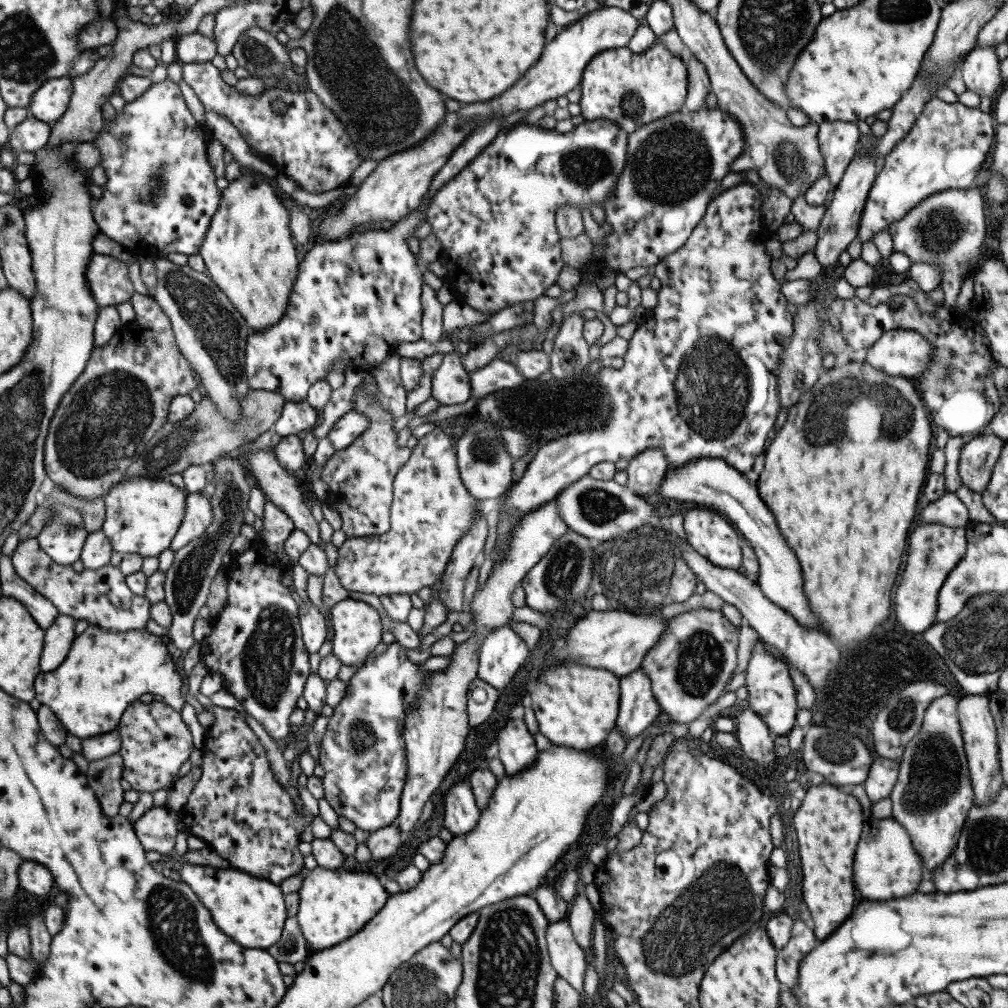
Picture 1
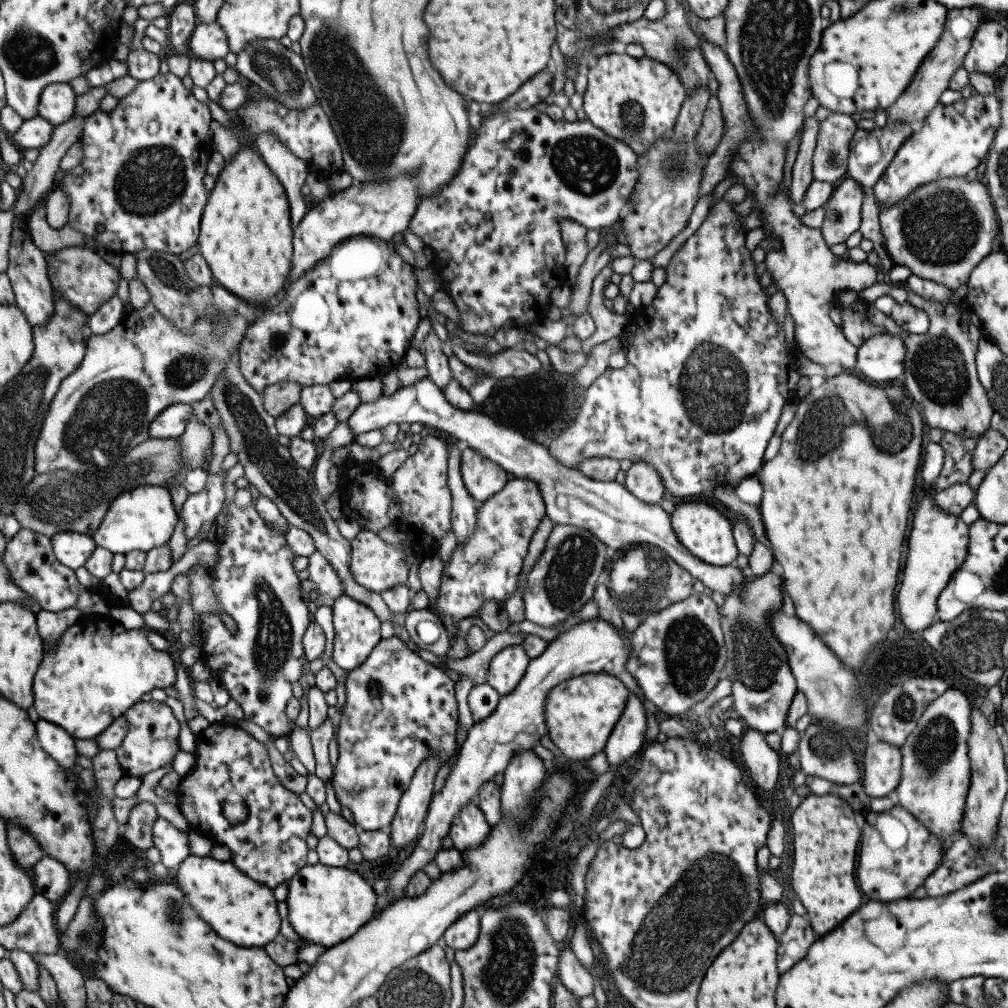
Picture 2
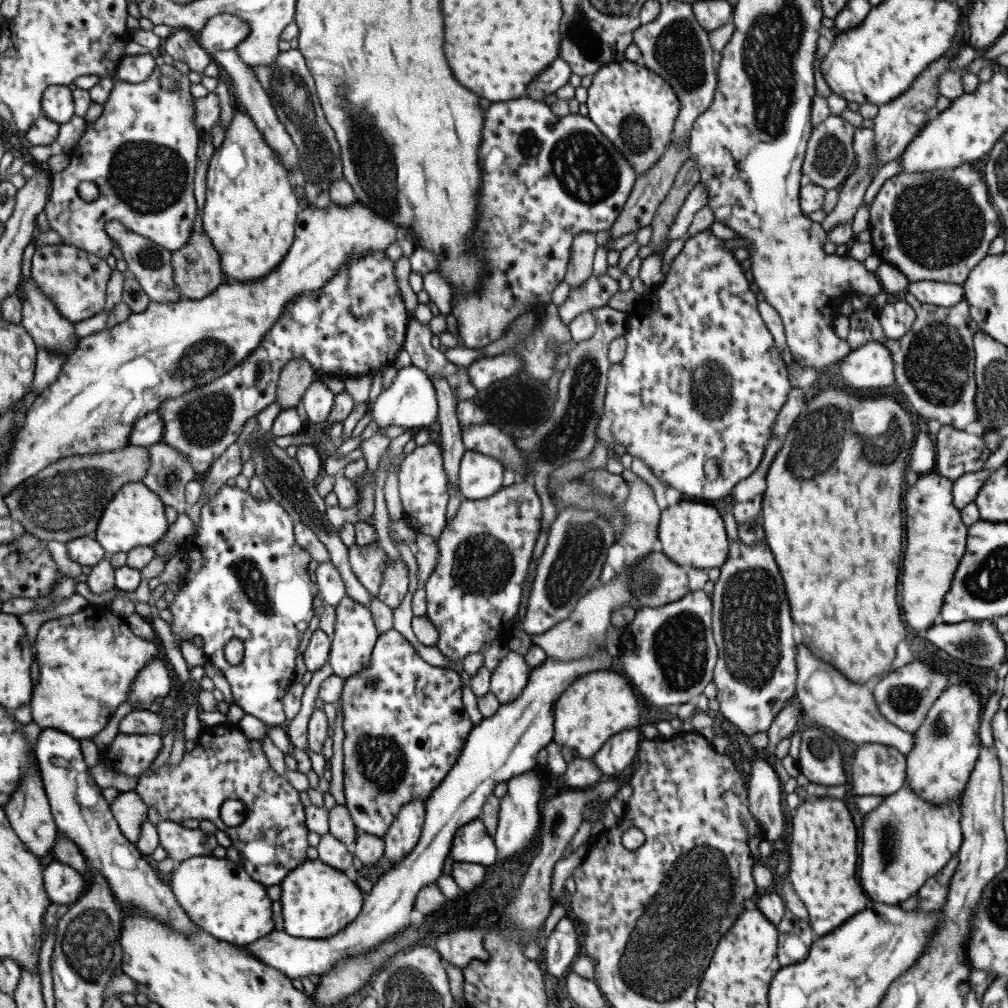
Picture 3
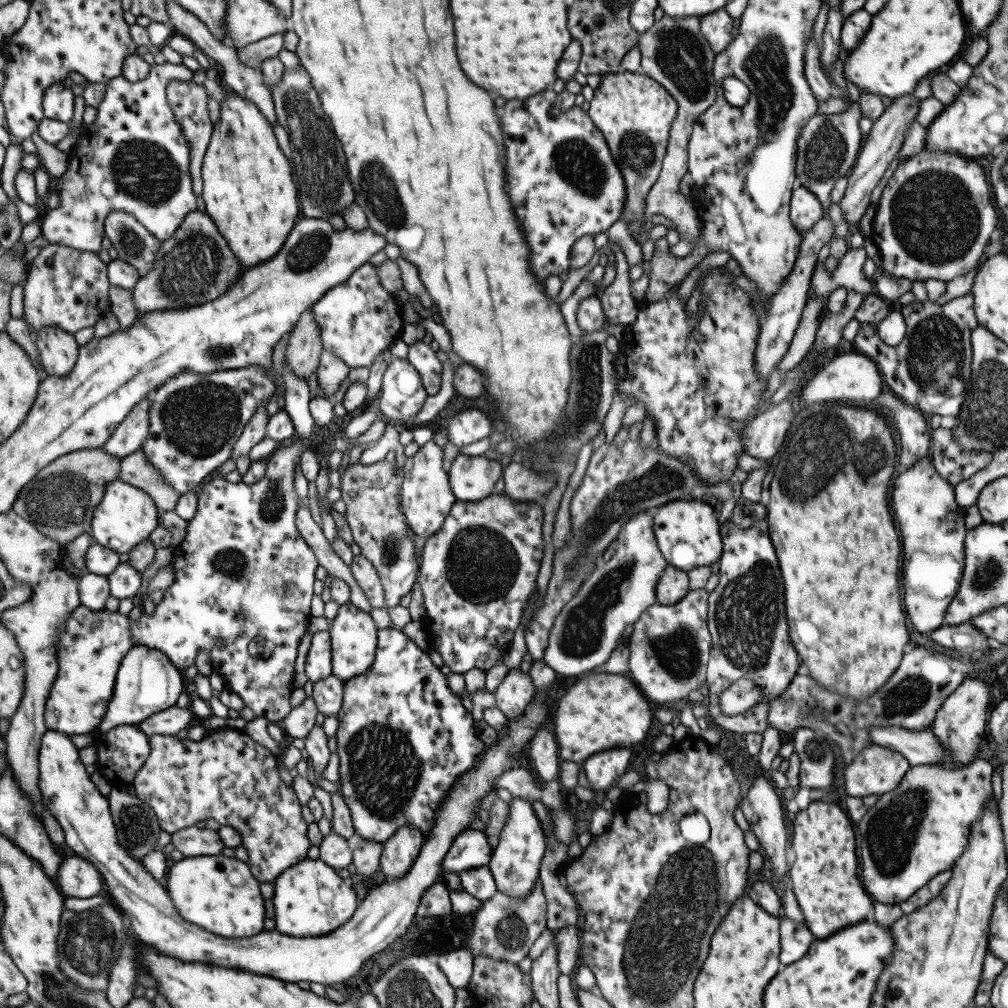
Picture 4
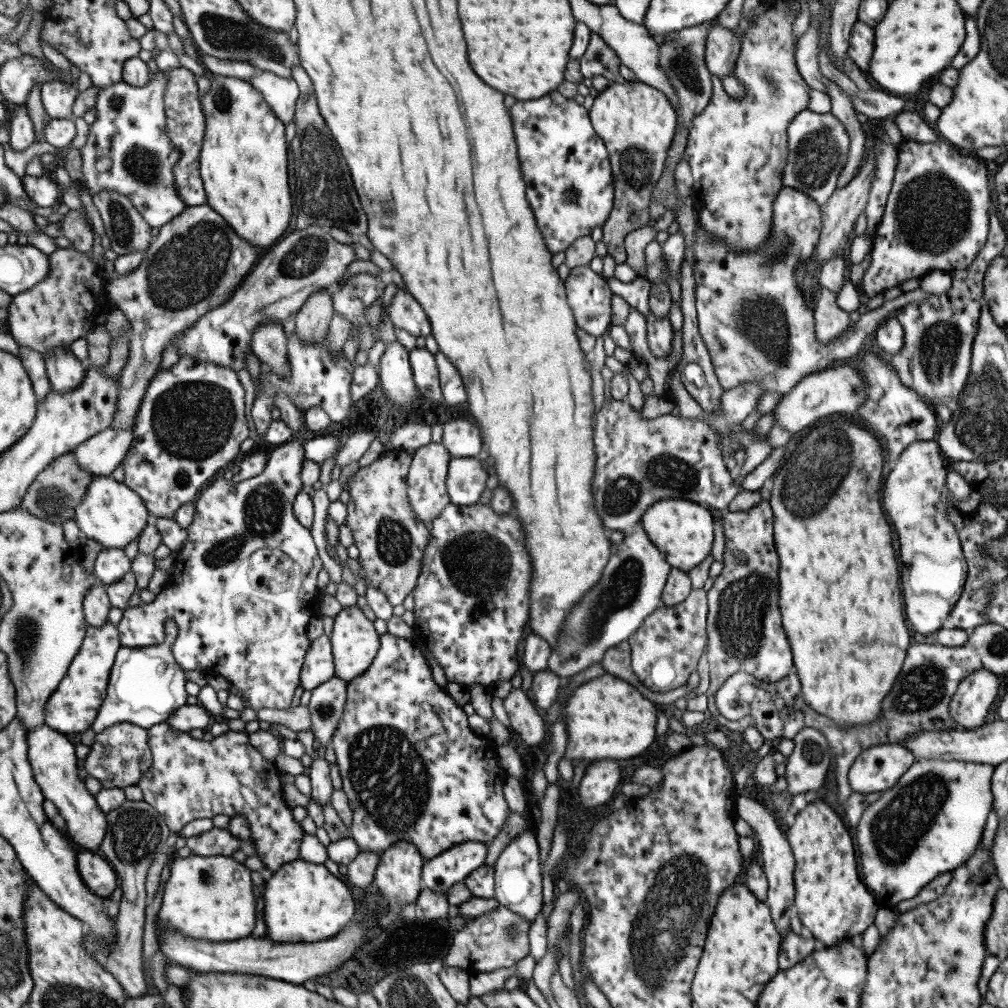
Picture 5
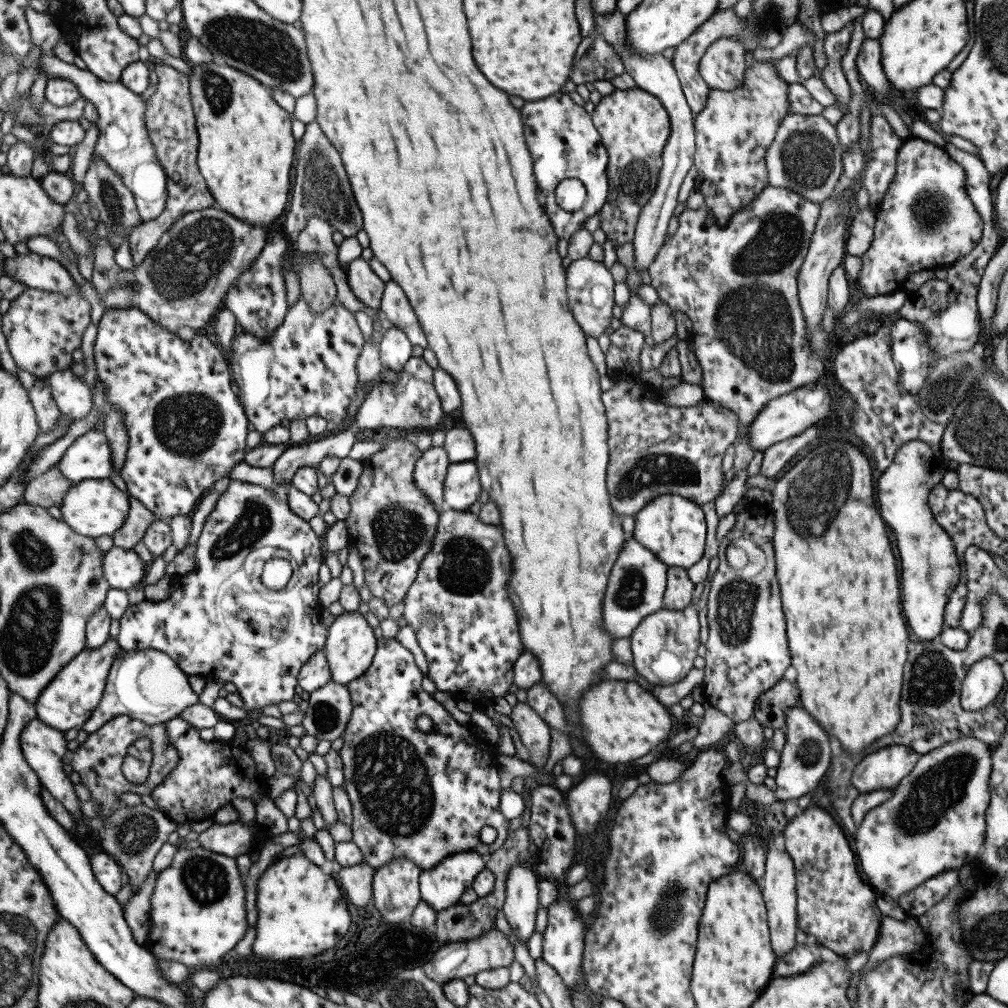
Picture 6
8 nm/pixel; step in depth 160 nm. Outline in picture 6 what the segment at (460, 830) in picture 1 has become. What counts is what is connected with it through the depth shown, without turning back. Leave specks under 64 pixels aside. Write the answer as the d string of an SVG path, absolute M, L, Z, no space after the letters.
M475 851L451 853L434 867L420 871L420 899L437 911L459 903L461 894L472 887L475 875L484 868L485 857Z

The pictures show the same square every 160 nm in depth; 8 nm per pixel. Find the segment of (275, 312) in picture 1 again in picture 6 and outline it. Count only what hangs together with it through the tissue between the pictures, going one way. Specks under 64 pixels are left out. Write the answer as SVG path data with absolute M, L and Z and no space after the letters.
M189 63L190 101L195 117L198 147L196 165L216 207L250 226L267 229L281 216L289 199L289 169L297 141L291 136L291 115L273 100L269 87L229 66Z

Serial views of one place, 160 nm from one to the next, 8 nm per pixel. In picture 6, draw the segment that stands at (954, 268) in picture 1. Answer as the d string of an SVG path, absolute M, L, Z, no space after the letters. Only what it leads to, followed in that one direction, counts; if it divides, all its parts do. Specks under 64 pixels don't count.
M908 137L902 141L901 146L896 154L895 172L881 202L875 207L875 222L873 227L872 241L869 248L860 256L861 270L857 273L856 282L859 286L859 293L863 297L881 296L894 293L901 289L904 281L909 275L918 271L935 271L949 268L953 262L967 256L969 252L976 247L979 239L982 237L982 222L976 208L973 206L972 200L969 198L968 192L965 190L965 171L961 165L954 161L942 147L935 146L924 140Z

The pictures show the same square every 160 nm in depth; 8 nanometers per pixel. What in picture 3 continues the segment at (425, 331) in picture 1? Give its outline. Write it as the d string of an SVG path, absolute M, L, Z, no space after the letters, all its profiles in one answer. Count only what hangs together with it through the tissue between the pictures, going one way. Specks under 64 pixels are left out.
M431 377L430 381L437 400L442 467L446 474L446 480L458 490L458 468L466 448L460 437L460 428L455 414L455 393L451 390L446 377Z

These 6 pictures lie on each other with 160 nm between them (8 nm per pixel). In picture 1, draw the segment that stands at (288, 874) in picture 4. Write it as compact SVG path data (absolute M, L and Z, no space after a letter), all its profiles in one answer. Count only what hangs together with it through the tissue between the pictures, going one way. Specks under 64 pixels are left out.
M315 865L305 869L297 896L299 902L294 917L301 934L311 949L320 951L353 936L381 910L389 895L373 875L343 868L329 870Z

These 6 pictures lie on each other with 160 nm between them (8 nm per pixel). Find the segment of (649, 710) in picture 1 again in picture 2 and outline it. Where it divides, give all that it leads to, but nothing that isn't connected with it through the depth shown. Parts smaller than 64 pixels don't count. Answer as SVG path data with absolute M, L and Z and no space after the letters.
M629 693L627 702L625 702L625 710L619 716L603 748L603 752L607 754L605 760L608 766L619 766L629 756L633 756L637 750L643 749L645 728L649 722L645 716L642 699L635 693Z

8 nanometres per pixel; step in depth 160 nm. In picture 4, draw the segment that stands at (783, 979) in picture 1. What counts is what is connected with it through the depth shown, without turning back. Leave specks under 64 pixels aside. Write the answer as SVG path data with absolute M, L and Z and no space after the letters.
M783 913L778 916L778 922L779 944L781 946L779 962L785 967L799 960L809 950L809 946L815 938L806 926L785 918Z

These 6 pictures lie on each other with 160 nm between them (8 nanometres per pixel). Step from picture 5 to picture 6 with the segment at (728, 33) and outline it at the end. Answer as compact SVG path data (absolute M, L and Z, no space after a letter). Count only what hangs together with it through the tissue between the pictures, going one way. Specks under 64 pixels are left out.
M735 38L715 39L702 54L697 71L711 89L732 91L744 79L744 46Z

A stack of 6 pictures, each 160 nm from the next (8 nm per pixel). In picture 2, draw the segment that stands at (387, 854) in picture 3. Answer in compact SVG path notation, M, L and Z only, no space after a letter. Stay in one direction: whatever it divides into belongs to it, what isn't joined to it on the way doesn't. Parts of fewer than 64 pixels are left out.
M429 752L429 756L425 756L425 760L417 766L409 786L399 797L395 815L389 826L391 847L401 847L419 834L421 824L427 817L438 770L439 752Z

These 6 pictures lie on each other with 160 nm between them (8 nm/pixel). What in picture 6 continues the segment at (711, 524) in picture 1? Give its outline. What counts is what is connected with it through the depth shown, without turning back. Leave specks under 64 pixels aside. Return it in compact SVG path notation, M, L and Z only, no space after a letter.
M676 494L654 497L634 516L633 538L668 567L693 566L702 556L705 535L706 522L700 505Z

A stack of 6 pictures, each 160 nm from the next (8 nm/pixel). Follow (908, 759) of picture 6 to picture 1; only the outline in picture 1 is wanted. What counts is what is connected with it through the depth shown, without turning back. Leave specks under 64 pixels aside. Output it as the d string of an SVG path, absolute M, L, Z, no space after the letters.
M877 756L869 766L863 788L871 802L877 802L888 796L898 776L898 763Z

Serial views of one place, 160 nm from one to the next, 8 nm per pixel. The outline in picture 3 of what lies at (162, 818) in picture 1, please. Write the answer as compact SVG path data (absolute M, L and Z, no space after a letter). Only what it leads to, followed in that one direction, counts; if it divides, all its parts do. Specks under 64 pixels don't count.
M159 822L156 826L158 845L166 852L166 857L175 864L190 856L211 856L217 843L212 836L205 835L198 828L190 830L173 822Z

